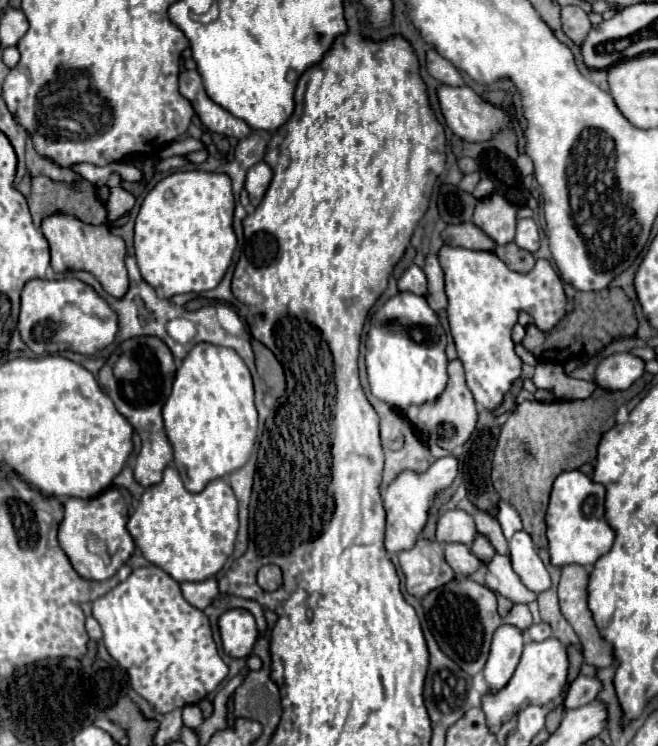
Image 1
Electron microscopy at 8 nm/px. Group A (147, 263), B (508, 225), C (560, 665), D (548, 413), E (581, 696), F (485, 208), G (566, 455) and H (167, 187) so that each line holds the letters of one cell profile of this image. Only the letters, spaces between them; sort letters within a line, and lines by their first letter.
A H
B F
C
D G
E

